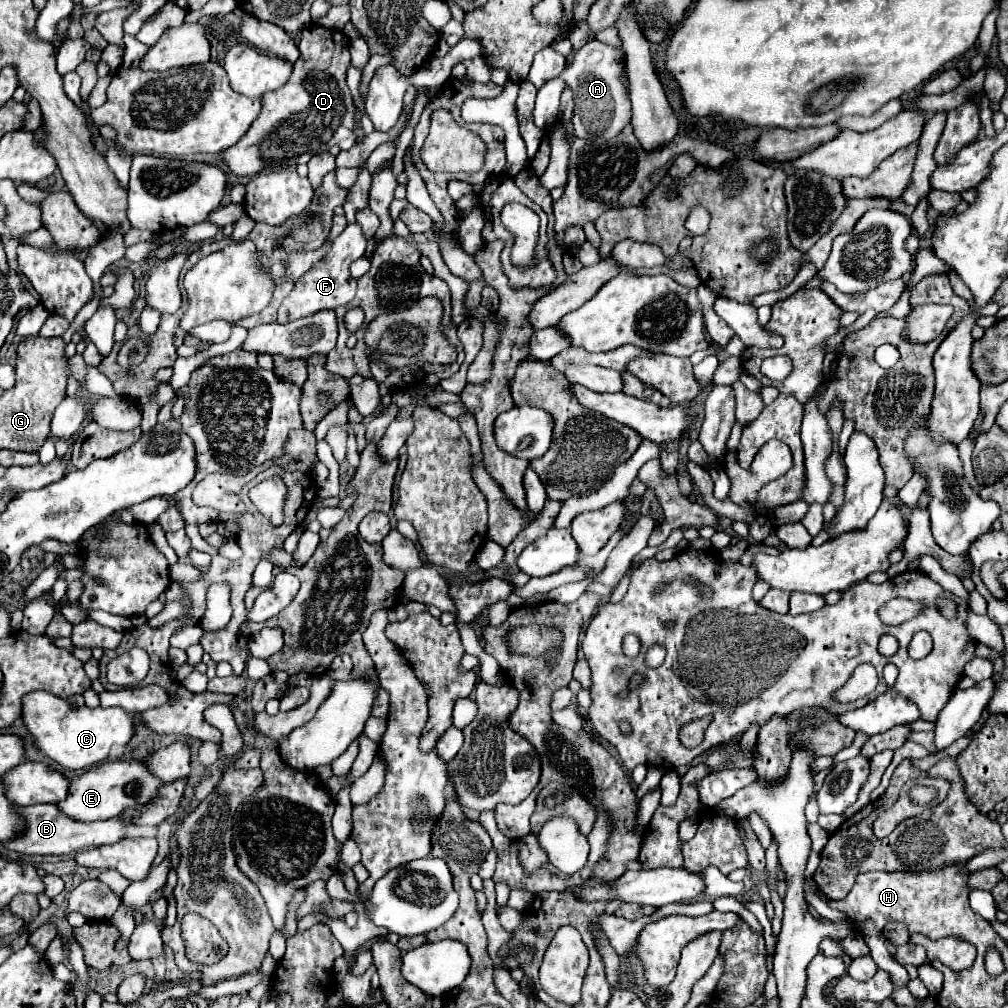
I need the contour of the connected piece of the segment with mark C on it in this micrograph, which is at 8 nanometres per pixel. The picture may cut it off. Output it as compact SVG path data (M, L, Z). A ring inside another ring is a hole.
M29 692L23 696L23 724L33 736L33 746L63 768L81 770L99 764L109 756L113 746L125 746L133 736L133 716L121 708L87 708L73 706L49 692Z

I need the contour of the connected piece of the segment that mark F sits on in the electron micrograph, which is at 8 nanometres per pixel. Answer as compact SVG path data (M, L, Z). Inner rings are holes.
M349 222L347 228L333 240L331 250L311 268L307 270L293 286L289 296L279 306L279 322L299 320L305 314L313 314L317 310L335 310L337 306L347 306L357 292L357 280L349 272L349 264L363 256L365 252L365 236L357 222Z

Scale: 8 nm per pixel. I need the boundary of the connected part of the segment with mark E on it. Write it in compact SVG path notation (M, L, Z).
M117 760L117 762L105 762L97 768L87 770L79 778L71 780L69 794L65 800L57 802L57 808L65 812L65 816L81 822L95 822L95 820L109 820L119 816L125 808L147 804L151 798L155 798L161 782L153 778L153 774L147 772L145 762L141 760Z

